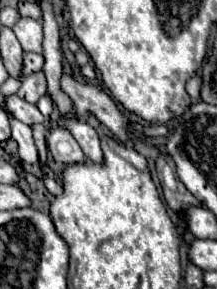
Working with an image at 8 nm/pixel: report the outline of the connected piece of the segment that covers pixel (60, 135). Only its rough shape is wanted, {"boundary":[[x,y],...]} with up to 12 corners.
{"boundary":[[51,127],[47,149],[59,163],[85,161],[67,131]]}

